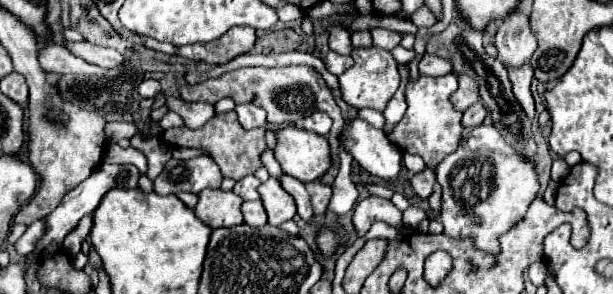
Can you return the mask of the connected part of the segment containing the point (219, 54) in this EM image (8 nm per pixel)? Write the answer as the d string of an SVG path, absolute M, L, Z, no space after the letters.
M236 26L230 28L222 38L210 42L210 44L192 44L192 46L180 46L180 56L190 60L200 60L208 64L224 64L232 58L246 54L254 48L256 42L256 30L248 26Z

